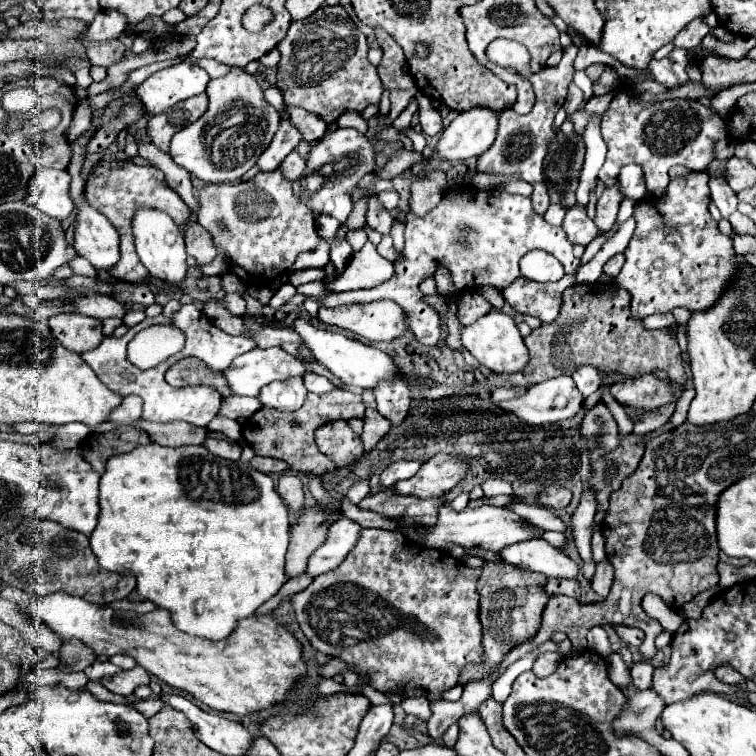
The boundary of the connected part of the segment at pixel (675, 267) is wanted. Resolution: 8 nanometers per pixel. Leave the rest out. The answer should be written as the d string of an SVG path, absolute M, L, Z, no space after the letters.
M692 174L672 180L664 196L646 196L634 206L636 230L624 250L626 262L616 284L632 296L634 318L664 314L676 306L706 310L722 294L722 286L734 276L732 240L720 234L708 212L708 176Z

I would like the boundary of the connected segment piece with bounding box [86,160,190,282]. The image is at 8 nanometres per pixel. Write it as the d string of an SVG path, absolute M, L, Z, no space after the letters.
M102 160L96 164L92 176L86 180L86 200L102 212L118 230L120 234L120 260L116 266L110 268L110 276L124 280L124 282L146 282L148 272L144 272L144 266L136 254L134 248L134 234L132 234L132 220L134 210L138 208L158 208L166 212L174 222L178 222L178 228L186 228L190 222L190 210L184 204L184 200L166 184L164 174L154 166L136 166L130 160Z

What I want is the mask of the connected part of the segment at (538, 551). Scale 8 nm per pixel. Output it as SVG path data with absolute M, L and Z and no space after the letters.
M532 538L504 546L498 554L506 564L530 572L540 572L544 576L574 578L578 574L578 566L566 554L556 550L542 538Z

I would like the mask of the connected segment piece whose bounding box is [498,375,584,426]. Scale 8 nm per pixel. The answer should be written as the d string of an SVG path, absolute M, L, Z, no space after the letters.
M563 375L528 388L528 392L514 400L498 402L498 408L514 412L528 424L552 424L572 418L584 404L571 376Z

